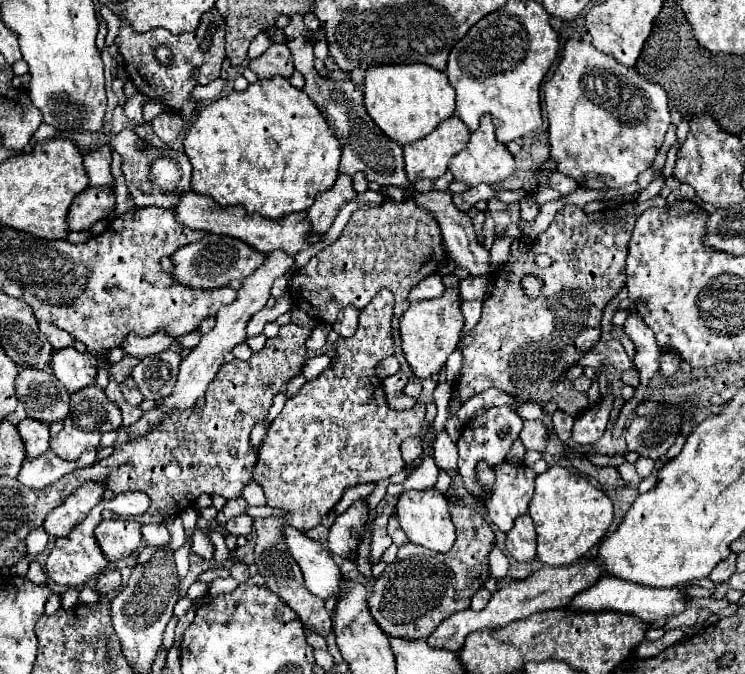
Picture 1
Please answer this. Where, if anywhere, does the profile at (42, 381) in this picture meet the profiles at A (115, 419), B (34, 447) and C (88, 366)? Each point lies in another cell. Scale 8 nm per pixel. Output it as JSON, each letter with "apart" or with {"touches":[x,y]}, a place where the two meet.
{"A":{"touches":[68,407]},"B":{"touches":[38,420]},"C":{"touches":[60,382]}}

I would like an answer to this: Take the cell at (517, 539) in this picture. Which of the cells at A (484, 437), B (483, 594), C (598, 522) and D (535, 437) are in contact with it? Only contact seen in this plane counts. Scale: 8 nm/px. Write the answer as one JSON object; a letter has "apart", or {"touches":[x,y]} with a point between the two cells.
{"A":"apart","B":"apart","C":{"touches":[535,533]},"D":"apart"}

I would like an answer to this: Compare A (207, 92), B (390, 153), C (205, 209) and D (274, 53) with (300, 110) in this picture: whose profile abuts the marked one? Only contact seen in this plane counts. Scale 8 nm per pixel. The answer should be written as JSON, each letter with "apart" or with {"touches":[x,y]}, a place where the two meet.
{"A":{"touches":[212,100]},"B":{"touches":[327,125]},"C":{"touches":[244,207]},"D":{"touches":[274,76]}}

